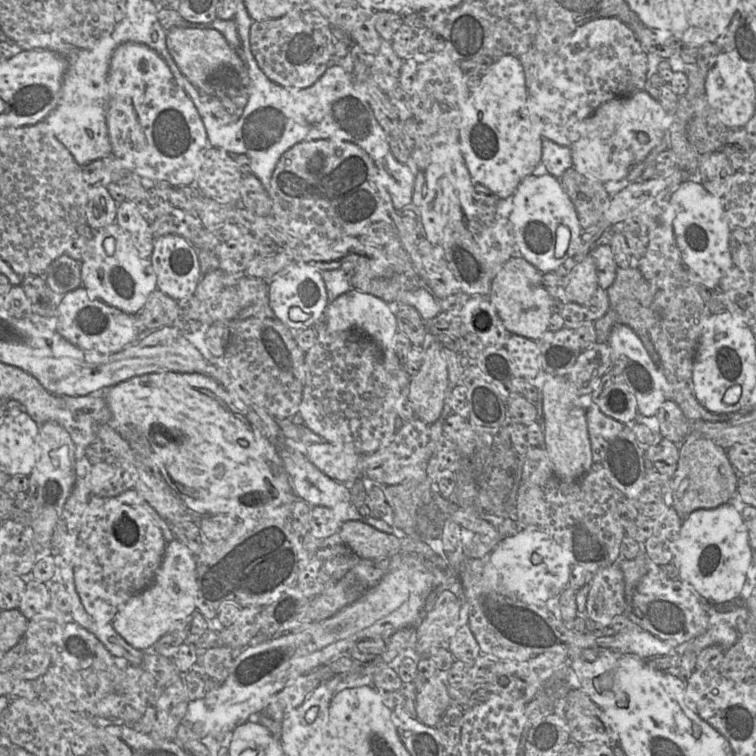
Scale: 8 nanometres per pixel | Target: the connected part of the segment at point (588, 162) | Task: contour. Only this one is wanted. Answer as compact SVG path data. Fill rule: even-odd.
M644 89L605 102L574 130L571 146L573 167L601 183L627 178L631 168L644 161L664 141L672 124L672 115Z

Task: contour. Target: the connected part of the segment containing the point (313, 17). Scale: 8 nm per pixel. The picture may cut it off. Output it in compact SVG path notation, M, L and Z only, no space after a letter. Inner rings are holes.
M293 9L279 18L253 21L250 28L252 53L265 75L287 88L313 85L330 66L335 44L331 25L313 9Z

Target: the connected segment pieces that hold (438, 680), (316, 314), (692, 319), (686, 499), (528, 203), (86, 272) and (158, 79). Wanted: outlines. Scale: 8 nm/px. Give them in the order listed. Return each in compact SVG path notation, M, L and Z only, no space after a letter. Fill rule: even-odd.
M438 670L418 692L415 701L416 717L427 726L437 727L449 705L447 674Z
M292 264L278 272L268 281L268 298L276 318L290 330L310 328L316 321L325 316L329 305L323 273L307 264ZM292 307L302 308L310 315L310 318L303 322L292 321L289 317L289 310Z
M618 267L613 284L607 289L598 287L583 307L586 319L594 322L597 342L608 342L617 324L624 324L635 332L651 360L660 365L668 380L681 386L672 397L678 396L678 406L689 422L724 420L728 415L716 415L704 408L691 387L696 349L706 322L713 315L698 294L697 287L699 285L688 284L673 290L659 290L637 267Z
M689 433L679 445L679 459L671 480L671 506L681 518L699 509L714 509L731 503L737 492L738 475L727 452L698 434Z
M551 174L529 175L510 197L513 198L513 209L509 220L521 256L540 272L555 271L566 259L579 252L582 236L579 217L560 179Z
M112 223L94 231L93 237L87 245L87 252L80 261L82 286L88 292L125 313L139 315L150 294L157 289L156 274L150 258L142 257L117 223Z
M126 42L119 45L114 50L109 64L108 93L109 100L107 103L107 125L112 147L111 156L113 156L120 163L120 169L123 169L124 175L124 177L116 183L123 187L126 200L134 203L140 213L147 220L154 238L165 234L176 234L186 238L193 245L195 245L195 237L199 235L199 231L203 228L203 225L207 230L215 230L224 224L237 224L240 227L244 227L246 230L250 231L253 236L271 237L273 241L278 245L277 252L308 252L307 246L296 245L296 239L291 235L287 234L273 216L258 216L250 212L242 205L241 185L243 175L238 170L232 155L222 148L214 147L208 144L207 131L198 113L198 110L196 109L190 97L177 83L173 73L171 72L165 60L156 51L146 45L133 42ZM149 182L168 182L175 187L192 187L193 189L196 189L197 196L194 197L194 213L189 213L181 208L173 206L166 200L163 200L156 192L155 188L153 186L150 186Z

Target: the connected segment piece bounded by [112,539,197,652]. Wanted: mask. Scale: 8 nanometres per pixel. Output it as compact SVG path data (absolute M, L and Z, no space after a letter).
M178 540L167 543L162 561L152 583L134 595L117 613L112 625L132 647L151 651L154 644L167 632L180 627L196 610L196 563L190 550Z

